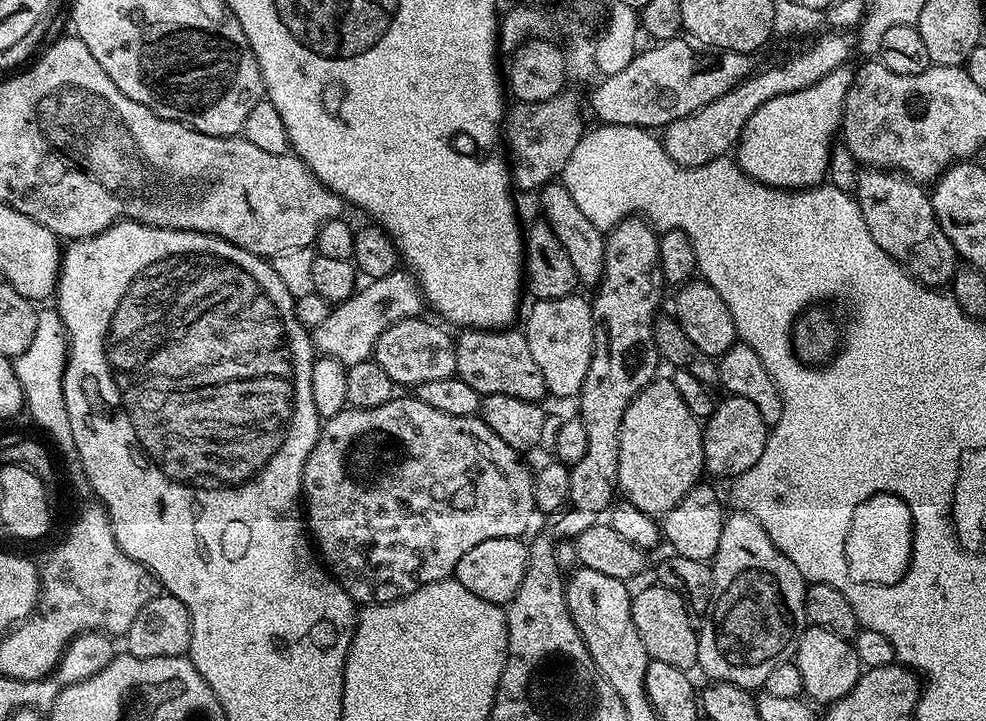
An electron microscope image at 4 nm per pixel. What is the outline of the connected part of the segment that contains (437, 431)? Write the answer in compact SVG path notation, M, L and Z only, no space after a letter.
M415 395L399 396L386 401L384 405L371 406L370 409L349 406L327 417L314 450L310 450L310 458L306 458L302 474L302 508L306 513L306 527L311 539L331 572L332 579L337 580L346 594L350 594L350 598L360 606L400 600L406 594L414 594L414 590L422 586L449 579L455 573L458 558L462 558L462 554L467 554L471 548L487 542L489 538L523 537L532 516L537 515L532 485L533 469L528 469L520 461L523 460L521 453L506 446L506 442L502 442L502 438L498 438L498 434L494 434L494 430L490 430L479 415L455 417L454 414L446 414L426 405L417 400Z

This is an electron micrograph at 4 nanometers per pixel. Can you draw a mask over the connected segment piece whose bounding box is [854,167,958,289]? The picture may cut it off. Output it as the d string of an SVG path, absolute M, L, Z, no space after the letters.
M865 167L856 183L856 204L862 210L870 238L890 254L903 268L929 288L947 285L956 273L958 257L950 238L934 214L932 197L923 183L911 180L903 172Z

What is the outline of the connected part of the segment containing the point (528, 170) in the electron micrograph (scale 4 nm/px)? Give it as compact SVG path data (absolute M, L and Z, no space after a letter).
M565 90L559 96L537 104L513 103L507 109L502 125L502 136L512 147L510 175L517 189L535 193L545 184L555 181L563 173L574 146L578 146L586 131L584 116L580 113L580 100Z

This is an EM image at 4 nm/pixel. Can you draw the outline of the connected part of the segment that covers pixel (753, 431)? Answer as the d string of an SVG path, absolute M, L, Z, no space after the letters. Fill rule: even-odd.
M725 395L717 403L711 416L703 421L704 430L704 467L716 476L735 478L745 475L758 458L762 458L762 450L766 450L766 442L770 425L758 414L754 402L746 402L746 398Z

